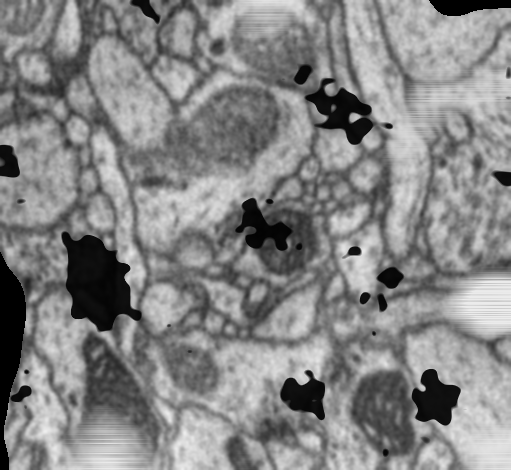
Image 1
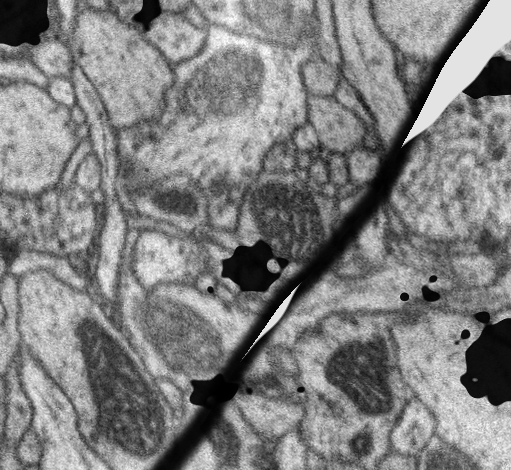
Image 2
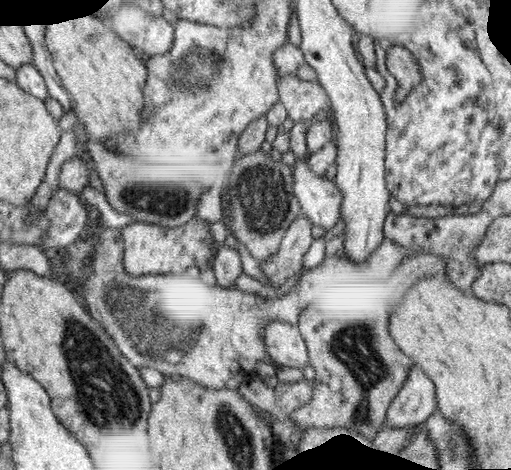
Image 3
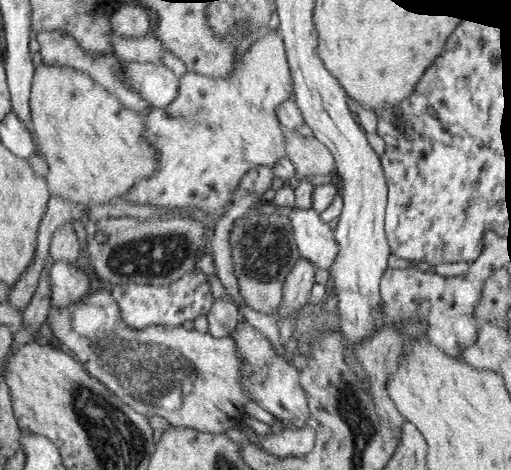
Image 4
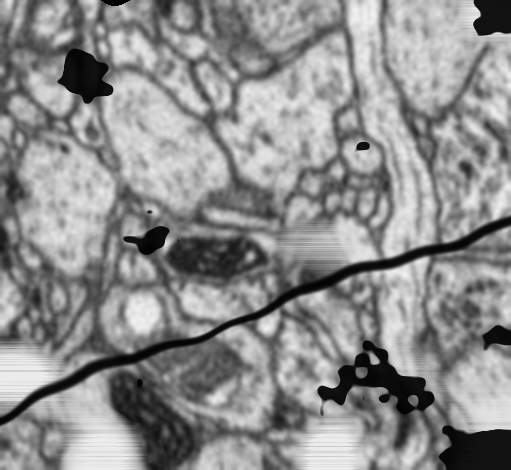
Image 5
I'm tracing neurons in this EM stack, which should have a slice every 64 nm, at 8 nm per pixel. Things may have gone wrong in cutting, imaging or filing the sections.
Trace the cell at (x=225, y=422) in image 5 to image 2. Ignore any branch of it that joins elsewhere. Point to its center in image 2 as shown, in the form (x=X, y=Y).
(x=190, y=337)

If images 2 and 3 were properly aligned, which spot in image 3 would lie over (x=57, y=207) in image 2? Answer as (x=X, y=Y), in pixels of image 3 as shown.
(x=39, y=208)

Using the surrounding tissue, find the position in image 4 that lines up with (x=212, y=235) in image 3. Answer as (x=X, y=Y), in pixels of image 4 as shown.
(x=206, y=285)

